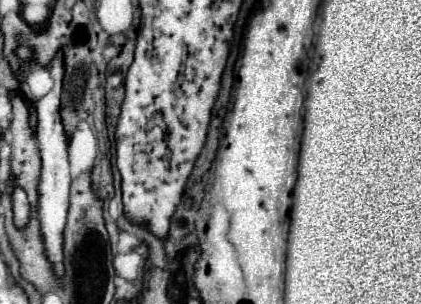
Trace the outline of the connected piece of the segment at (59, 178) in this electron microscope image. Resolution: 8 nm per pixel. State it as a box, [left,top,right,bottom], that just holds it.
[37,49,71,275]

